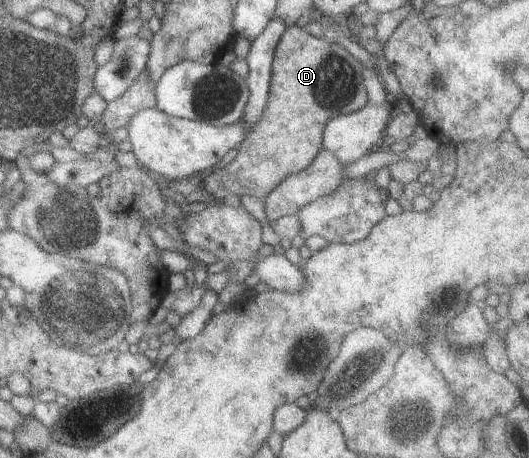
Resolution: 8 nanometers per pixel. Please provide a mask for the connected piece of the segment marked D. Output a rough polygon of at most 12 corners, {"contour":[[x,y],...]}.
{"contour":[[286,27],[260,119],[215,201],[263,200],[321,149],[329,119],[367,103],[361,63]]}

